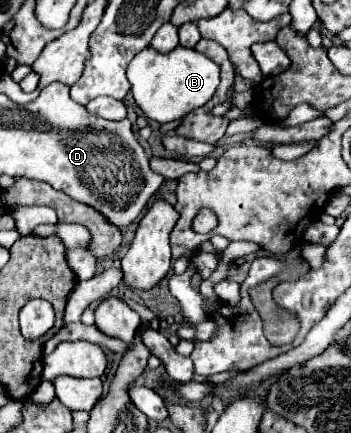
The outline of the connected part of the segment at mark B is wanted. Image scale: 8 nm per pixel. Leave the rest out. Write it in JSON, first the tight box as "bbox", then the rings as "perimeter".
{"bbox":[127,46,219,124],"perimeter":[[[149,46],[129,62],[127,78],[131,82],[131,94],[143,114],[149,120],[165,124],[185,118],[185,114],[213,98],[215,88],[219,86],[219,66],[193,48],[177,46],[175,50],[161,54]]]}

